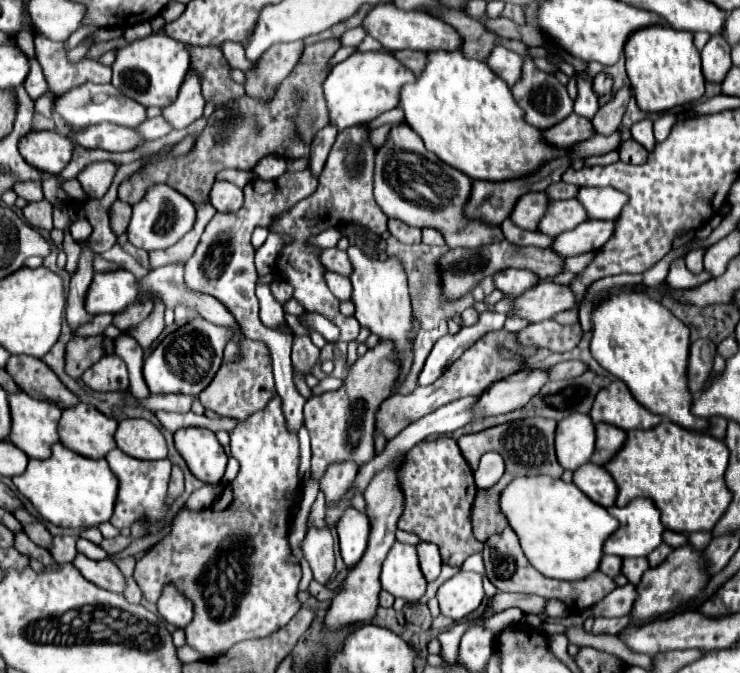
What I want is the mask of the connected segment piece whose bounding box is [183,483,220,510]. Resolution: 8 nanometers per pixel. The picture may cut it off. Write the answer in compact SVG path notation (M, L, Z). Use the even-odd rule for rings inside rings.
M220 483L205 484L205 486L196 490L190 495L183 508L188 508L189 510L201 510L202 508L210 506L214 499L216 487L219 484Z

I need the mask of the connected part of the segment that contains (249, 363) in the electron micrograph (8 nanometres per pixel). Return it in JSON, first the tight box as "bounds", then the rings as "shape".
{"bounds":[200,340,274,420],"shape":[[[244,340],[244,360],[236,364],[236,368],[220,368],[214,376],[212,384],[200,394],[200,402],[204,408],[214,410],[218,416],[230,416],[238,420],[246,420],[254,412],[266,406],[266,402],[272,398],[274,380],[272,380],[272,366],[270,366],[270,352],[264,348],[264,344],[254,340]]]}

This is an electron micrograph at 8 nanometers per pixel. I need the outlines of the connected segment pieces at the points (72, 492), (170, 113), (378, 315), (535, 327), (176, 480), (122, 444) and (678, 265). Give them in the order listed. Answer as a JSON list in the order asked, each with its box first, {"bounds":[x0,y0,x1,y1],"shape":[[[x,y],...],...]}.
[{"bounds":[12,444,118,530],"shape":[[[56,444],[52,448],[52,456],[48,460],[30,460],[24,474],[12,478],[14,486],[26,496],[38,514],[60,528],[84,530],[90,526],[100,526],[108,522],[114,514],[114,504],[118,496],[118,478],[110,472],[108,462],[84,458],[64,444]]]},{"bounds":[162,72,206,130],"shape":[[[188,72],[188,80],[184,80],[182,84],[180,96],[162,110],[162,116],[174,130],[182,130],[202,116],[204,104],[206,102],[200,94],[200,80],[196,80],[192,72]]]},{"bounds":[348,244,412,374],"shape":[[[356,244],[348,246],[348,258],[352,262],[352,302],[356,304],[356,320],[366,326],[372,334],[378,334],[382,340],[394,340],[398,346],[398,356],[402,362],[402,374],[408,372],[412,364],[412,346],[408,342],[408,334],[412,328],[412,306],[410,306],[410,290],[408,276],[404,264],[398,256],[378,258],[378,254],[368,256]]]},{"bounds":[516,320,582,352],"shape":[[[544,320],[538,324],[528,324],[520,332],[516,332],[516,342],[524,346],[548,348],[550,352],[568,352],[572,350],[582,338],[580,324],[576,328],[564,328],[554,320]]]},{"bounds":[168,464,184,500],"shape":[[[178,464],[172,466],[172,478],[170,478],[170,492],[168,492],[168,500],[176,500],[180,494],[184,492],[184,474],[180,470]]]},{"bounds":[114,420,168,460],"shape":[[[122,420],[114,438],[124,454],[138,460],[160,460],[168,456],[160,428],[148,420]]]},{"bounds":[666,258,710,290],"shape":[[[682,258],[672,262],[670,272],[668,272],[668,276],[666,276],[668,286],[674,288],[674,290],[690,290],[690,288],[696,288],[696,286],[704,284],[706,280],[710,280],[710,276],[708,276],[706,272],[702,272],[702,274],[692,274],[692,272],[688,272],[688,268],[686,268],[686,264],[684,264]]]}]

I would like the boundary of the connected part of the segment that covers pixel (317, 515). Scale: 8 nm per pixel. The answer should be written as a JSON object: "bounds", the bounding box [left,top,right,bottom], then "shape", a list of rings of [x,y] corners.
{"bounds":[308,490,326,528],"shape":[[[320,490],[316,502],[312,504],[312,510],[310,510],[310,516],[308,516],[308,526],[314,524],[318,528],[324,528],[324,504],[326,504],[326,498],[324,498],[324,492]]]}

